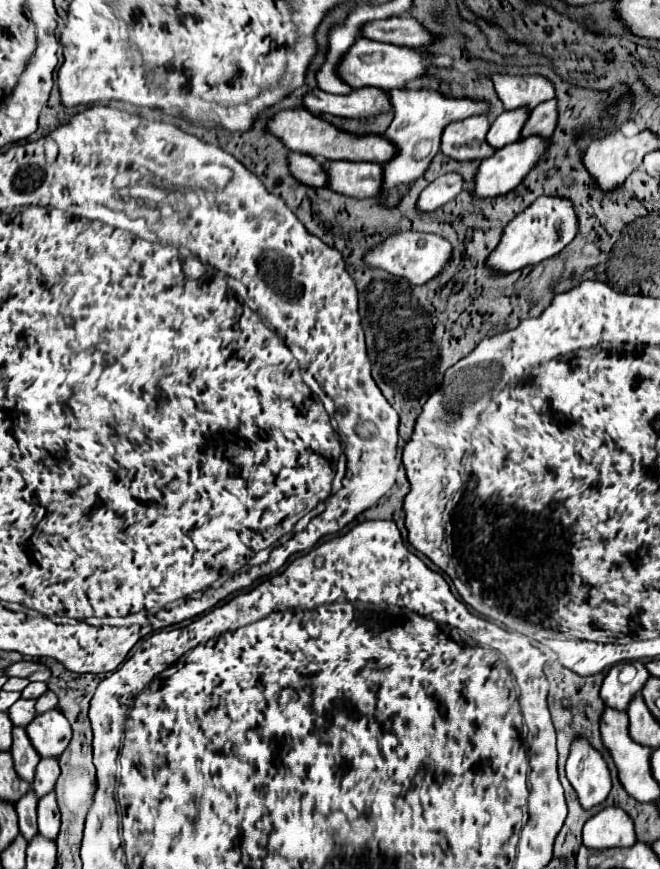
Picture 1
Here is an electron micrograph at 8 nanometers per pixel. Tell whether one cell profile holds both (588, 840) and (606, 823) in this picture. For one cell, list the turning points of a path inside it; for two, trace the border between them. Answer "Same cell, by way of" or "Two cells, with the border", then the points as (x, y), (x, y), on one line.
Same cell, by way of (594, 829)

